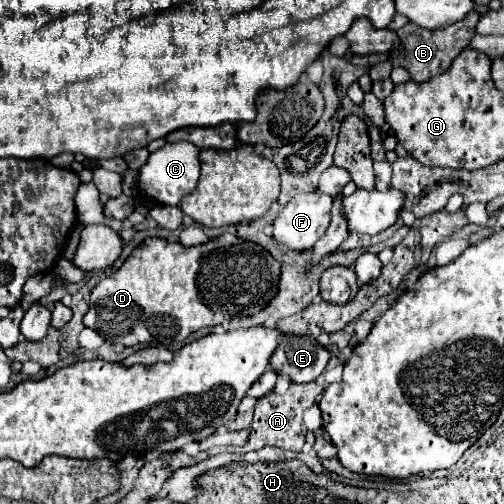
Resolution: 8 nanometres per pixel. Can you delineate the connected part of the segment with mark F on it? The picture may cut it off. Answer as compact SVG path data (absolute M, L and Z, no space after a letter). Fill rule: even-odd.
M320 192L298 194L274 220L274 240L290 250L310 250L330 226L332 198Z

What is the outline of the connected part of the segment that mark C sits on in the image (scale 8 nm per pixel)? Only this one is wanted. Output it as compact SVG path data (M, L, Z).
M190 142L166 144L160 150L152 152L150 158L146 160L146 164L140 168L140 176L138 176L140 192L148 198L154 198L160 204L178 206L180 200L196 188L196 182L200 176L198 154L200 154L200 150Z

